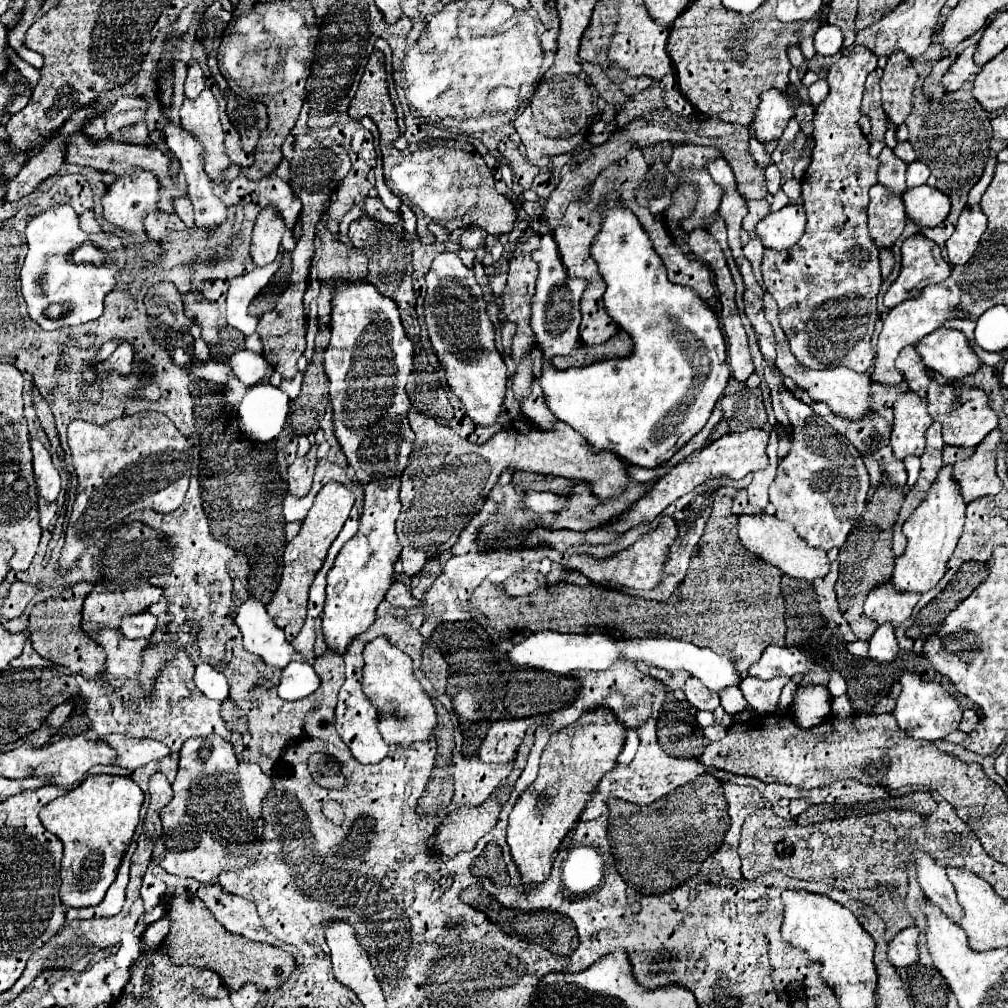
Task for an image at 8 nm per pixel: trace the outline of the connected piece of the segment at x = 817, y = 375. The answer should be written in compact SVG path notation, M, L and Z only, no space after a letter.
M764 294L764 312L766 312L766 320L772 324L774 332L776 332L776 366L780 370L782 376L790 376L800 388L804 388L812 400L818 400L818 402L826 402L834 414L838 414L840 418L846 418L846 420L854 420L854 422L860 422L864 420L866 416L874 416L876 412L872 410L872 394L870 394L870 374L864 372L864 374L858 374L854 370L848 370L848 368L832 368L832 370L808 370L804 366L800 366L796 362L796 358L792 356L790 352L790 346L788 346L788 340L786 340L786 334L782 332L782 326L778 324L778 306L774 304L774 298L770 294Z

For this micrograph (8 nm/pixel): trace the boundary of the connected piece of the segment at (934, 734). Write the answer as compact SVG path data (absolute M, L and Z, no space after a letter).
M898 670L898 682L902 684L902 692L896 700L896 722L898 726L916 740L942 740L946 738L950 732L958 730L960 720L962 720L962 712L964 708L960 706L958 698L952 696L942 684L934 682L934 680L924 680L920 674L916 672L908 672L908 670Z

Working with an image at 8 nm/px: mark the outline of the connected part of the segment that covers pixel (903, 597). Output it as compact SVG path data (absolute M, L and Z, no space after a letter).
M888 580L886 584L878 584L878 588L872 588L872 592L866 596L864 612L879 625L889 622L893 627L898 627L910 618L918 600L918 594L894 592Z

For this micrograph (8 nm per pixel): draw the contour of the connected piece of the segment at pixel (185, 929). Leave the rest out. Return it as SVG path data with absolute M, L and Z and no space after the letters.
M180 894L176 898L168 900L168 916L172 920L170 932L164 938L162 948L170 954L174 964L194 964L194 966L204 966L214 970L222 982L230 988L230 990L238 990L240 986L244 986L246 982L254 982L258 986L258 990L262 992L274 992L294 970L294 960L288 952L274 948L270 944L260 944L260 942L252 942L246 940L244 936L234 936L232 932L226 932L222 928L222 924L218 924L218 920L214 920L214 916L210 916L210 910L202 904L202 900L198 900L192 894Z

